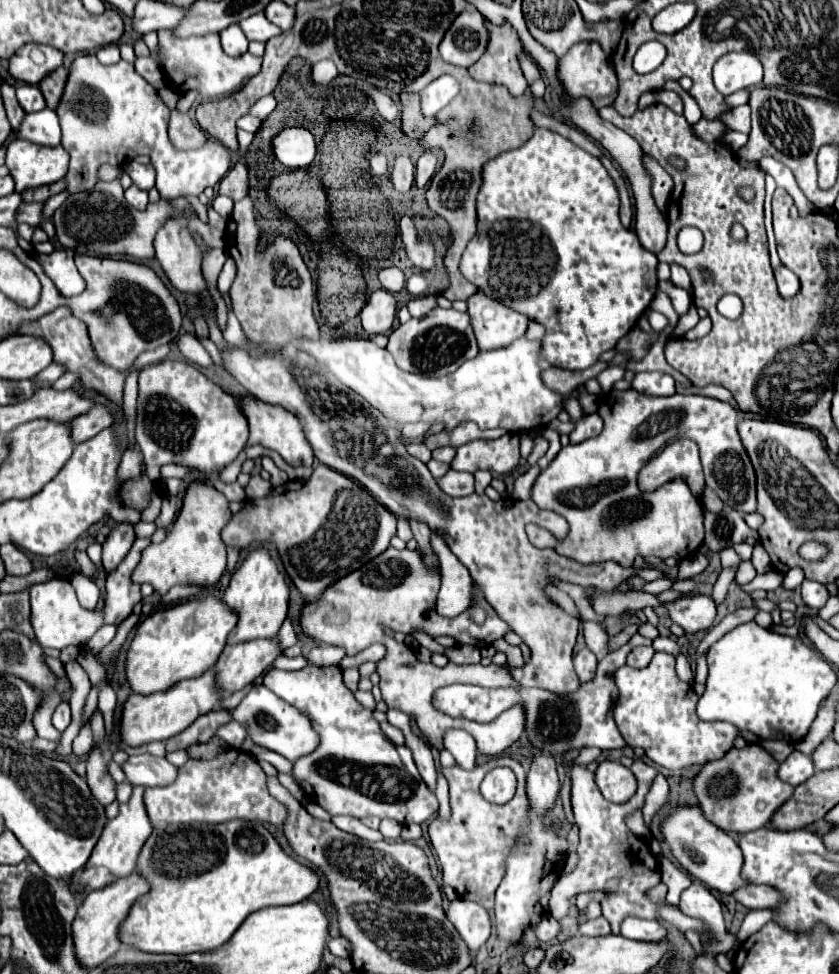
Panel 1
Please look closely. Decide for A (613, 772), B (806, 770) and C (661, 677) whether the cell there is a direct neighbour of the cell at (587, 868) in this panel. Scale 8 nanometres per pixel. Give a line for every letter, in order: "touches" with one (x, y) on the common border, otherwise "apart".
A: touches (610, 800)
B: apart
C: touches (650, 762)

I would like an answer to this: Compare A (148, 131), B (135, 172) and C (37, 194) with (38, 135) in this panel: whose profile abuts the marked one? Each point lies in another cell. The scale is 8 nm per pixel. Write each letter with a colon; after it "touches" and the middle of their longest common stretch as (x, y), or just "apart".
A: touches (60, 125)
B: apart
C: apart

